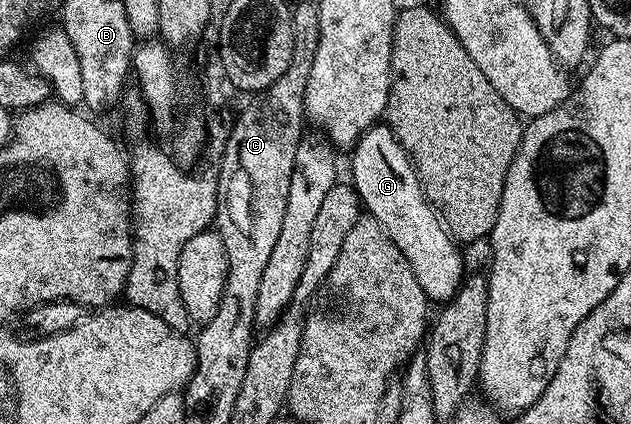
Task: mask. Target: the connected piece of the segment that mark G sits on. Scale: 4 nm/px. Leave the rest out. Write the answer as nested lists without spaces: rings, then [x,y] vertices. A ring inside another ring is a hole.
[[[386,125],[370,127],[359,138],[351,155],[350,182],[359,194],[360,204],[366,214],[372,215],[389,233],[393,245],[401,249],[417,285],[427,294],[428,300],[442,305],[456,295],[465,278],[460,244],[452,239],[434,207],[427,202],[419,174],[407,154],[407,150],[395,140],[391,128]]]

